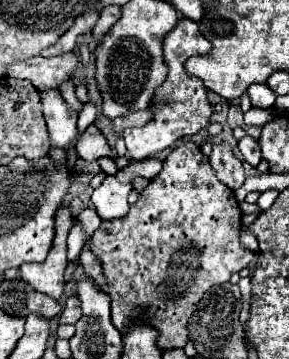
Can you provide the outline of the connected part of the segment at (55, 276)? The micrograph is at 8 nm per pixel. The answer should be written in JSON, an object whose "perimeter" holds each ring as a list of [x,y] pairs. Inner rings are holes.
{"perimeter":[[[59,207],[55,213],[55,239],[43,263],[25,263],[19,267],[21,279],[35,291],[59,299],[63,293],[63,273],[67,267],[67,235],[71,229],[71,211]]]}

